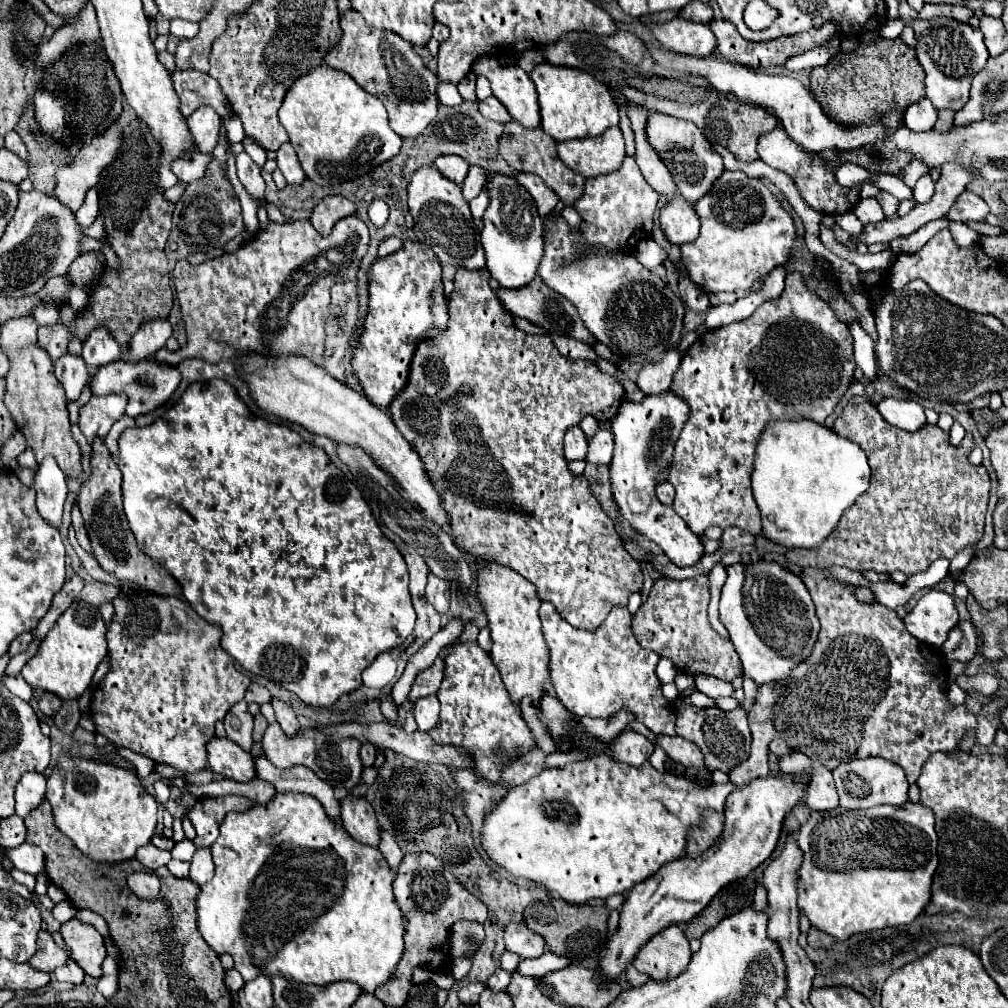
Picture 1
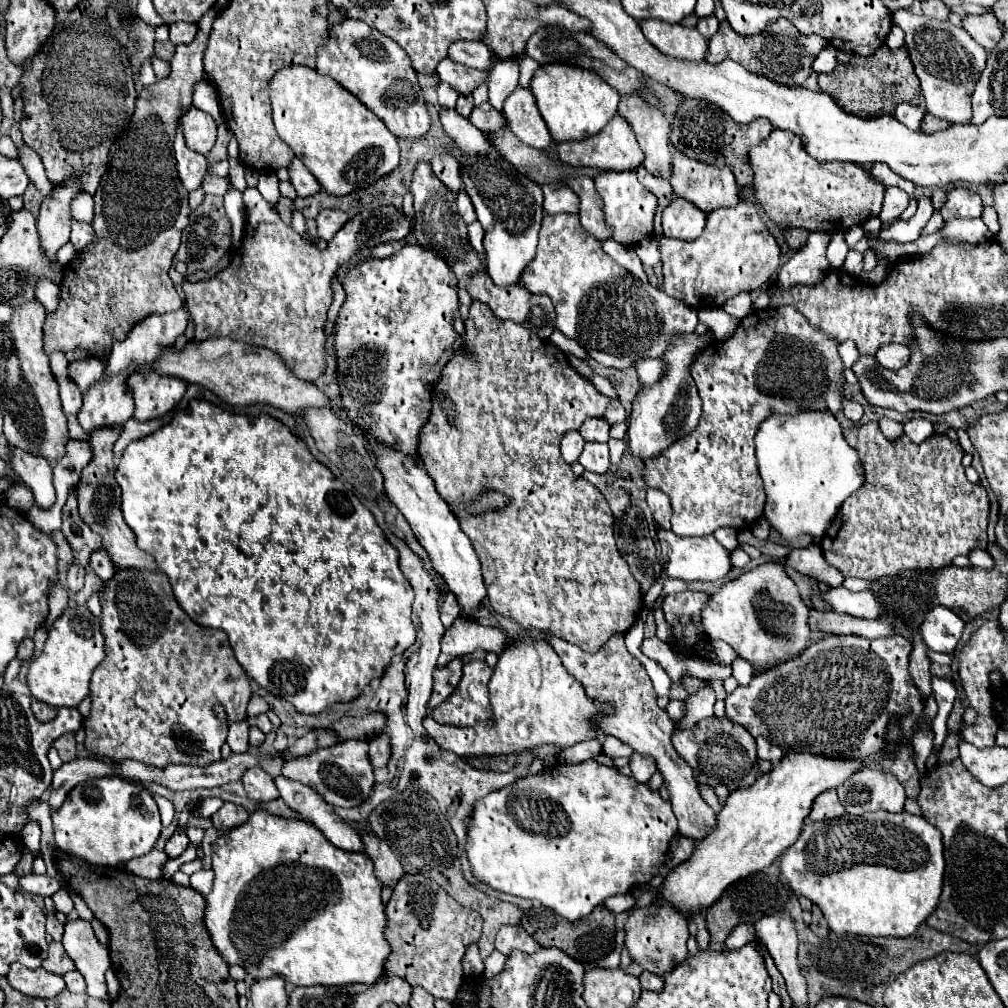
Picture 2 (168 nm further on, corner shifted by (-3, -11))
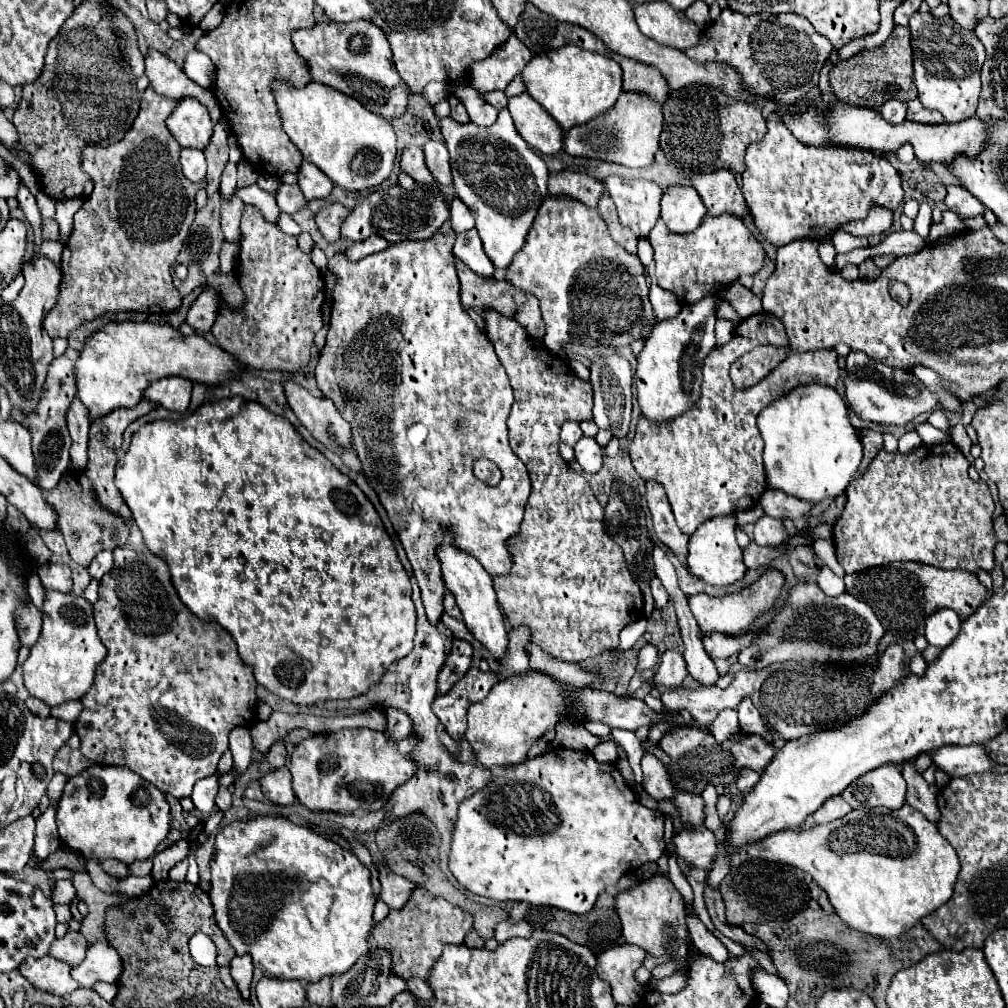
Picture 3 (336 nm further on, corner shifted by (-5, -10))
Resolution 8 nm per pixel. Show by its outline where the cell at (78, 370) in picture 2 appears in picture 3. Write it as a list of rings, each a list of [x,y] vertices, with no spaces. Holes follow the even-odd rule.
[[[66,348],[66,352],[50,362],[46,384],[42,398],[38,402],[38,408],[28,414],[28,430],[32,434],[32,452],[38,468],[38,486],[42,490],[52,490],[60,478],[68,472],[70,464],[70,434],[66,424],[66,412],[76,396],[76,380],[74,380],[74,362],[78,360],[78,352],[72,348]]]

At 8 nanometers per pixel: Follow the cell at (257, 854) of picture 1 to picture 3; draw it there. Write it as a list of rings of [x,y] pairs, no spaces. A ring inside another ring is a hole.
[[[256,816],[252,820],[246,822],[232,822],[228,826],[224,826],[220,830],[220,834],[216,836],[216,850],[210,862],[212,868],[212,888],[210,888],[210,900],[214,906],[214,916],[216,922],[220,926],[220,930],[224,932],[224,936],[228,938],[228,942],[232,944],[232,948],[236,950],[238,956],[242,954],[250,954],[254,960],[254,966],[258,966],[266,976],[274,976],[274,978],[282,978],[282,980],[308,980],[308,982],[316,982],[322,976],[330,976],[330,974],[342,974],[346,970],[350,970],[350,966],[364,954],[368,954],[368,934],[374,926],[372,920],[372,910],[374,910],[374,896],[372,896],[372,884],[370,884],[370,870],[350,852],[344,850],[342,846],[338,846],[334,840],[318,834],[312,826],[306,824],[294,824],[288,818],[282,816]]]

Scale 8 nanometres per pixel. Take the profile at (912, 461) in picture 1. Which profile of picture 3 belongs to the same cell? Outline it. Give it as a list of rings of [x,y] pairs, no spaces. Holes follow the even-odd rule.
[[[952,444],[920,446],[912,454],[904,456],[900,452],[888,454],[882,450],[868,466],[868,470],[852,480],[846,488],[846,508],[834,526],[834,548],[840,566],[846,574],[860,572],[878,564],[888,562],[920,562],[946,570],[966,570],[976,574],[978,570],[992,572],[994,568],[994,546],[998,544],[992,512],[994,500],[986,482],[974,482],[968,476],[970,462]]]

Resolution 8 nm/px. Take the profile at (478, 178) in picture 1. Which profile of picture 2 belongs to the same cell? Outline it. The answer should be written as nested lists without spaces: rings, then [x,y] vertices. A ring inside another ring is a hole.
[[[464,189],[458,191],[458,199],[456,199],[456,205],[458,205],[458,213],[464,221],[468,223],[474,223],[476,221],[476,211],[472,209],[472,201],[468,197],[468,193],[464,193]]]

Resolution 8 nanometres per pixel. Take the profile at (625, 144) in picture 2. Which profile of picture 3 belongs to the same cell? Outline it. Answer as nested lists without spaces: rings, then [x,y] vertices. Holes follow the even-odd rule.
[[[622,92],[610,112],[570,128],[564,136],[564,150],[570,156],[616,162],[628,168],[644,168],[654,162],[662,120],[662,104],[654,104],[654,100],[650,100],[650,96],[642,96],[642,92]]]

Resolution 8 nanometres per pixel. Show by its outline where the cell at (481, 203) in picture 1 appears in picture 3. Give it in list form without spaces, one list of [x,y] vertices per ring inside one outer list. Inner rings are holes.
[[[466,230],[456,236],[454,244],[454,256],[462,260],[472,272],[476,272],[482,278],[494,278],[494,264],[490,264],[490,258],[482,250],[482,240],[476,230]]]

